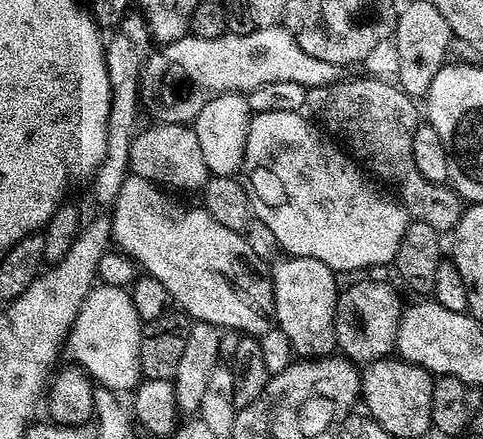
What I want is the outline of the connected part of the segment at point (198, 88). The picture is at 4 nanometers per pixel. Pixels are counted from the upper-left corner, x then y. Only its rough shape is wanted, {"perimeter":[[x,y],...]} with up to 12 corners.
{"perimeter":[[281,25],[154,48],[139,101],[189,125],[224,93],[344,78]]}

